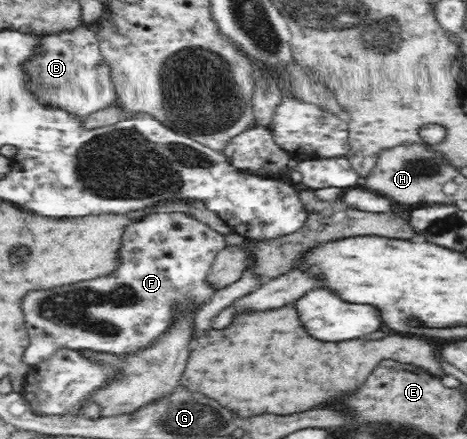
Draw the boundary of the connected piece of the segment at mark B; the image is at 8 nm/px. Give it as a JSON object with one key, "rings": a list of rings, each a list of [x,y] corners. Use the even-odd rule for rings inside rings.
{"rings":[[[92,26],[73,31],[41,36],[41,52],[25,62],[33,93],[43,107],[62,108],[79,120],[98,110],[117,105],[118,98],[111,82],[110,66],[102,55],[99,39]]]}

